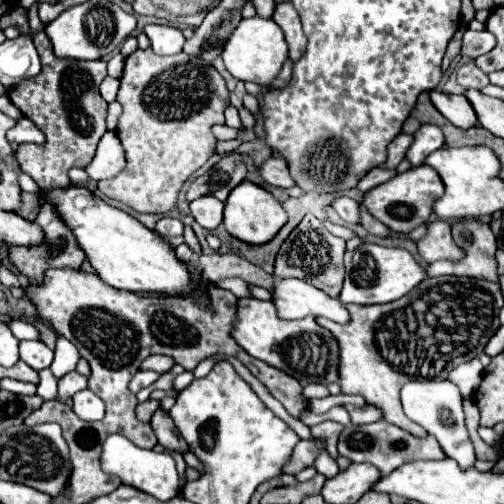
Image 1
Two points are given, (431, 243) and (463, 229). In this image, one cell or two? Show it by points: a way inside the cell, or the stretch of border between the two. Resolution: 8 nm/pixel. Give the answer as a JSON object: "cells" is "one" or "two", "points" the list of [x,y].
{"cells":"two","points":[[427,263],[437,262],[438,260],[458,263],[460,260],[463,260],[464,251],[459,249],[458,245],[455,245],[451,223]]}

